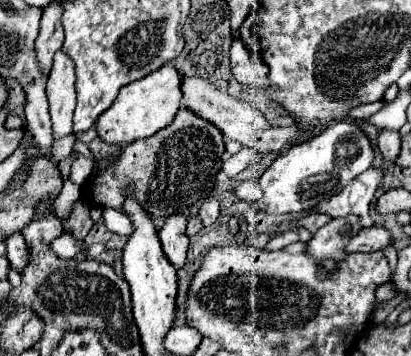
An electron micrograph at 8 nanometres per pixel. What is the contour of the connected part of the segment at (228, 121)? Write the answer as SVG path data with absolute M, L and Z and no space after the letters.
M183 76L181 90L183 90L181 106L187 106L195 114L199 114L201 118L211 120L223 132L223 136L239 142L241 146L249 146L249 148L257 150L259 154L277 152L283 146L287 146L289 142L301 142L301 140L305 140L305 138L311 136L311 134L303 134L301 136L295 126L291 126L291 128L275 128L275 126L271 126L257 108L249 106L247 102L235 100L235 98L231 98L227 94L221 94L213 84L207 84L205 80L201 80L197 76L189 76L189 78Z

